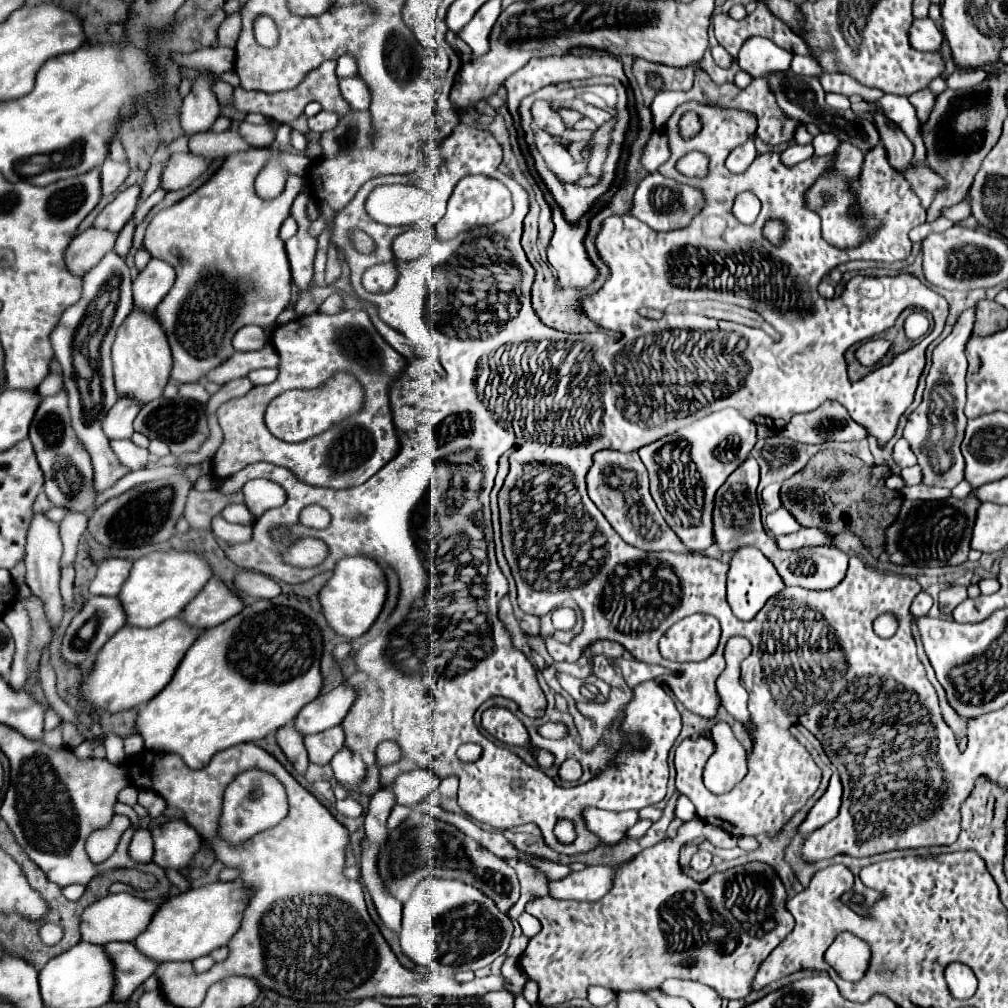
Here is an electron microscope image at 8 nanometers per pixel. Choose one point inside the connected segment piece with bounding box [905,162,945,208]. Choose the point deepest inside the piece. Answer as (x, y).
(923, 180)

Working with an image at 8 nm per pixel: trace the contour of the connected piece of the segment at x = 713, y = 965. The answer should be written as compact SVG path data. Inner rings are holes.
M675 838L673 840L663 840L651 848L645 848L641 854L637 854L633 860L621 864L615 868L615 878L613 878L613 888L609 890L609 894L605 894L601 900L597 902L575 902L575 900L555 900L551 896L543 896L543 898L533 898L527 902L525 906L525 912L533 914L535 918L539 918L541 922L541 932L535 934L531 940L529 940L529 946L525 948L525 952L519 956L519 966L521 970L527 974L529 980L537 982L539 986L539 1004L543 1006L553 1006L553 1004L561 1004L561 1002L567 1002L567 1000L573 1000L573 998L585 998L587 996L587 988L591 984L599 984L599 986L605 986L613 992L631 992L631 990L649 990L649 988L659 988L667 978L683 978L683 980L695 980L695 982L701 982L705 986L711 986L721 998L745 998L749 994L749 982L753 978L753 974L757 972L757 966L761 964L761 960L793 930L795 922L793 922L793 916L785 910L785 900L787 900L787 894L785 894L785 888L779 880L779 876L773 872L771 866L767 864L761 864L761 862L751 862L751 864L745 864L745 866L737 866L737 868L731 868L727 872L717 872L713 876L709 876L705 880L705 884L697 884L693 878L689 878L681 866L679 866L679 848L681 848L683 842L677 842ZM683 958L695 958L697 964L693 968L683 968L679 966L679 962Z

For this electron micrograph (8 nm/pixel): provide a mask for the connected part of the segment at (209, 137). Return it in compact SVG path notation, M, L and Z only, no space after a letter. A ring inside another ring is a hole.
M233 120L231 130L225 132L205 132L205 134L197 134L188 142L191 154L201 154L209 160L217 160L227 155L237 152L237 150L249 150L251 146L239 136L239 124L237 120Z

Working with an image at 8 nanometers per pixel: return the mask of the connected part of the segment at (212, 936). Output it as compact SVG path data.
M241 880L213 882L201 888L193 888L185 894L171 896L157 908L149 926L133 940L133 944L137 950L141 950L141 954L147 954L147 958L153 958L157 964L169 960L189 962L199 956L207 956L211 950L225 946L229 938L239 930L249 896L251 892L243 888Z

